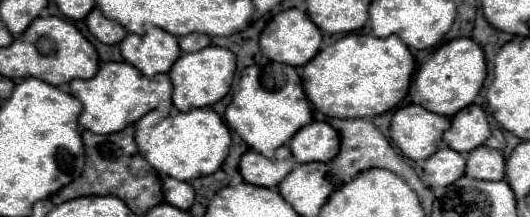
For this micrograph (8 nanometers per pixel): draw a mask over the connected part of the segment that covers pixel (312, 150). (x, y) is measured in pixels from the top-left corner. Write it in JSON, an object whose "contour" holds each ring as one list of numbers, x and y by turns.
{"contour":[[314,120,292,136,288,148,298,162,332,160,340,150,340,134,328,122]]}

